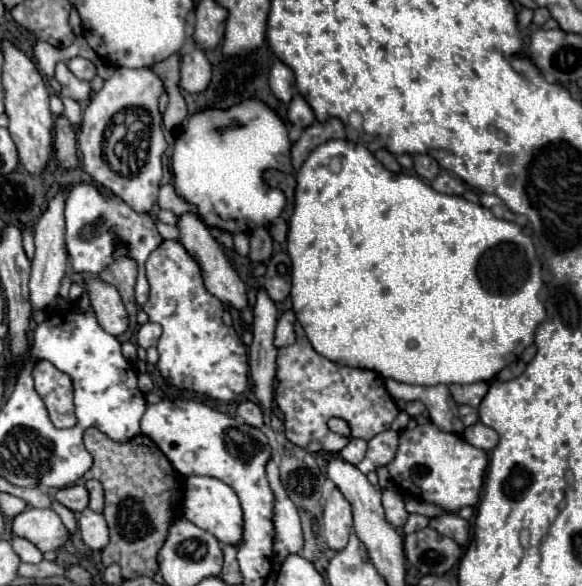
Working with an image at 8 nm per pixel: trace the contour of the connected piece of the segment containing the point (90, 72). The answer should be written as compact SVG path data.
M73 57L73 59L69 59L67 67L73 71L73 75L77 75L79 79L85 79L85 81L91 81L97 75L95 65L89 59L85 59L85 57Z

